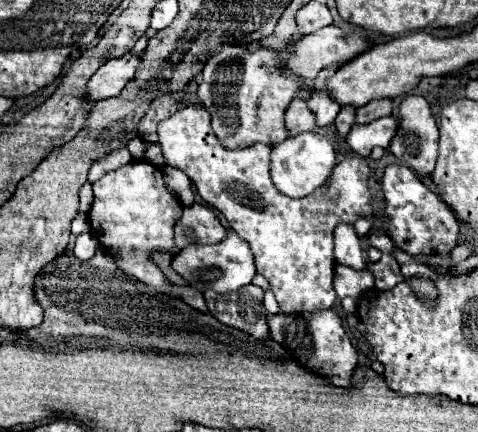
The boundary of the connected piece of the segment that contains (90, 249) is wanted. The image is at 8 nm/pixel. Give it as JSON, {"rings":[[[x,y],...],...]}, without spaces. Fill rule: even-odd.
{"rings":[[[84,230],[78,238],[76,238],[76,256],[80,260],[86,260],[86,258],[92,258],[96,254],[96,248],[98,248],[98,240],[92,236],[90,230]]]}

